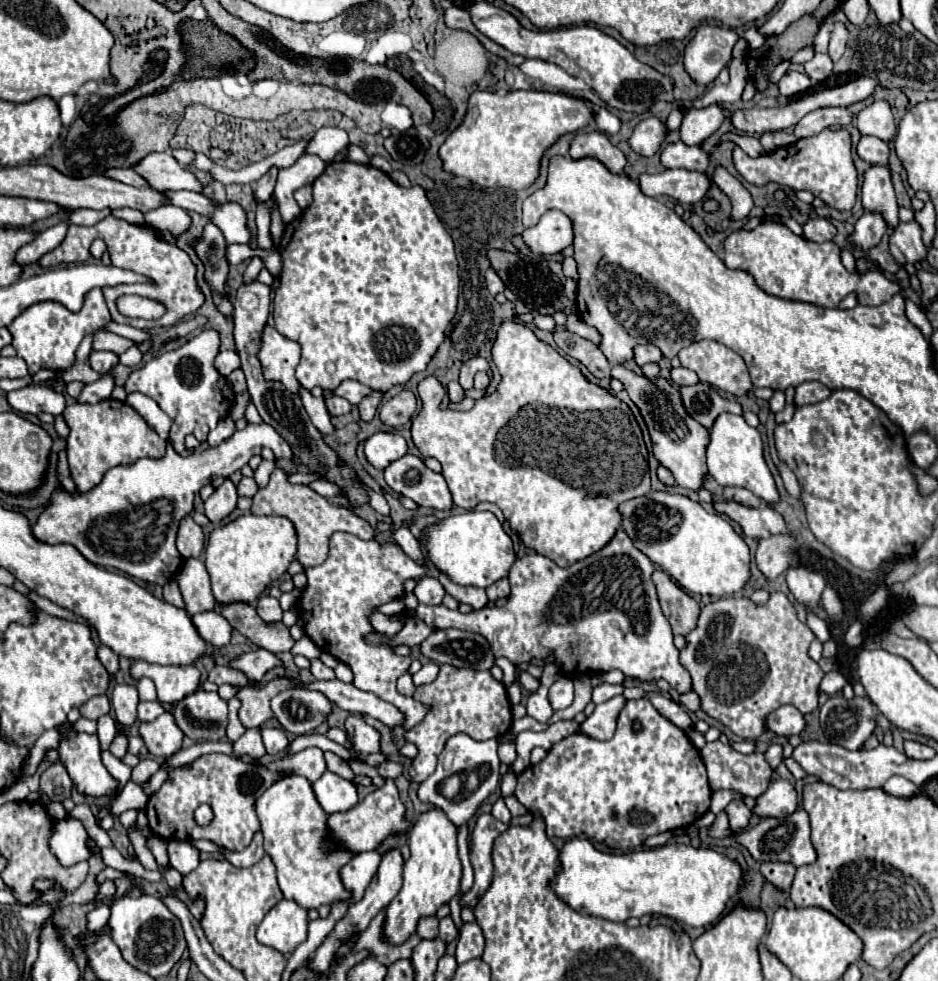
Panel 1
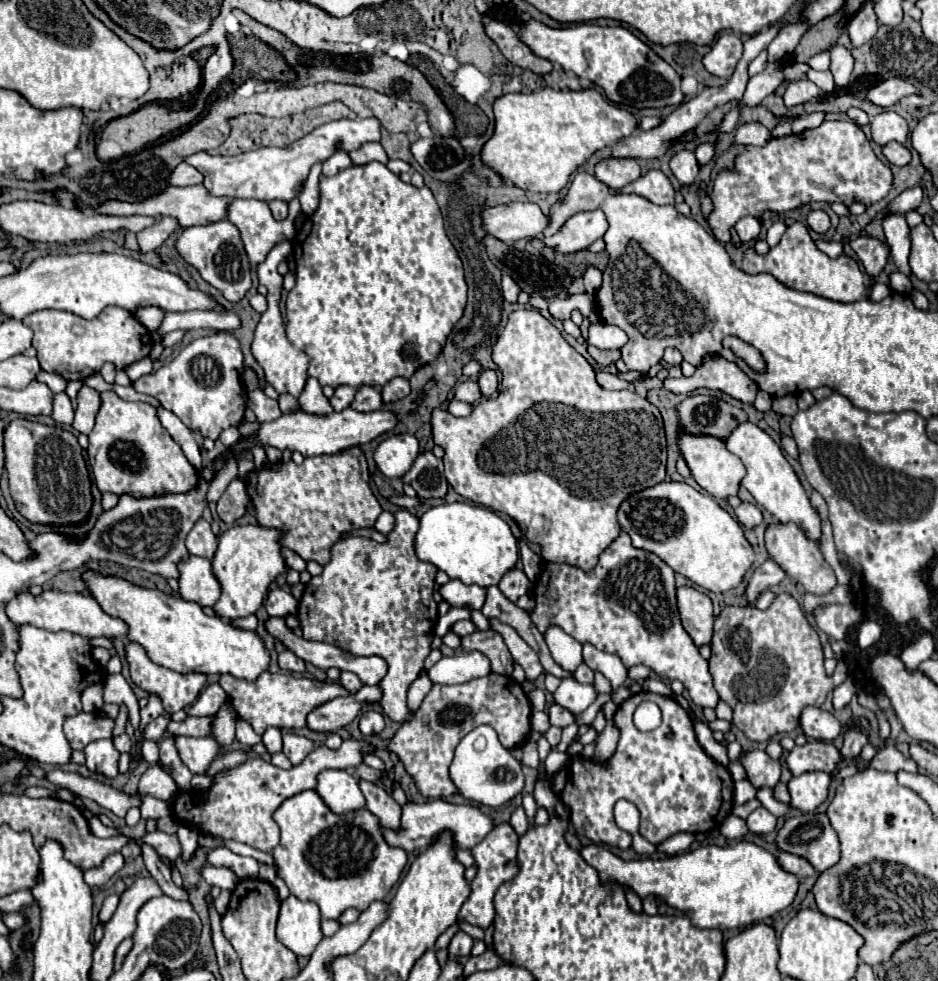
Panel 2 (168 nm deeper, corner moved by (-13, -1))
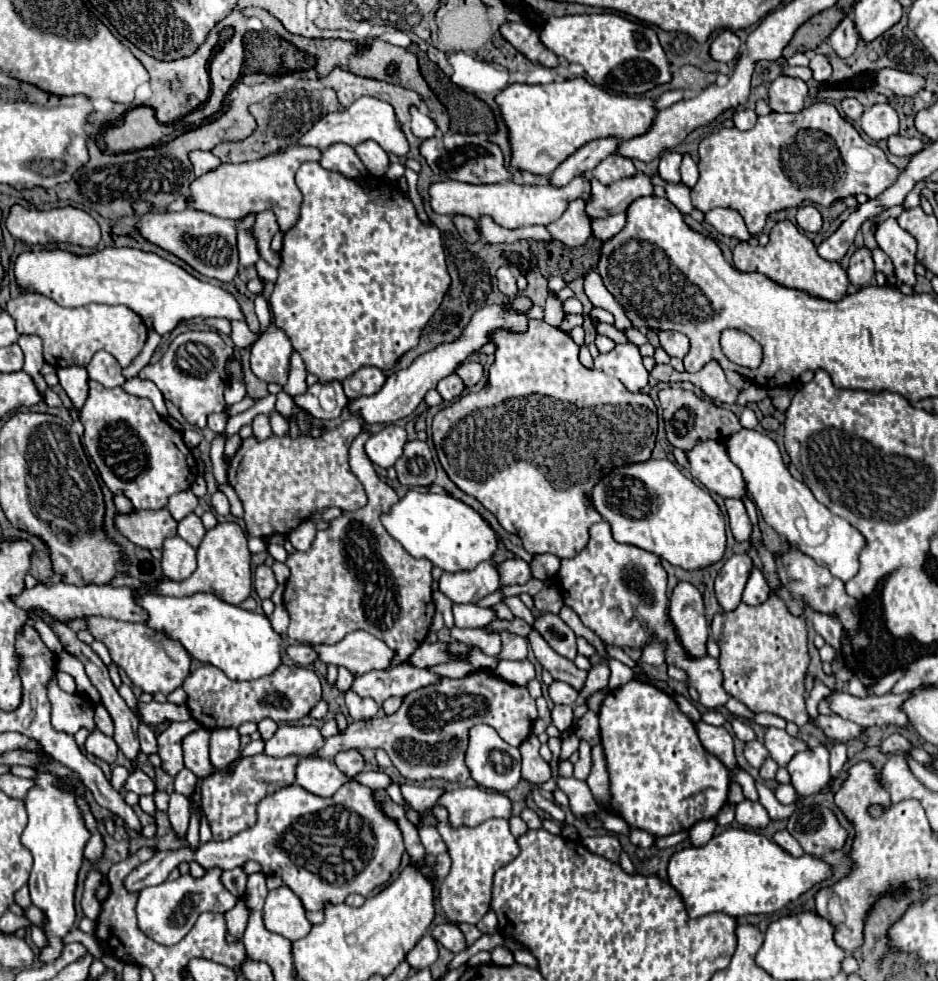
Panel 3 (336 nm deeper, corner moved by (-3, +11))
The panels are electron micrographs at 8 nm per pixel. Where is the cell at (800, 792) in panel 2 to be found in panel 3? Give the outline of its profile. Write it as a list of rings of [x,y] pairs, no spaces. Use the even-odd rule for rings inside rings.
[[[816,746],[798,752],[786,766],[792,778],[792,786],[800,798],[820,792],[830,780],[830,748]]]

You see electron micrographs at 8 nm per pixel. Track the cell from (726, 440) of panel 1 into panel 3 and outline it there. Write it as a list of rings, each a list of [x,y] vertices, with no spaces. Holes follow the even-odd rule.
[[[742,428],[734,436],[730,436],[730,440],[726,440],[726,448],[730,460],[742,470],[746,488],[766,524],[772,526],[790,544],[798,544],[800,550],[812,556],[820,566],[826,566],[832,576],[848,582],[858,572],[858,554],[864,546],[864,536],[854,530],[846,520],[832,514],[824,504],[820,504],[810,488],[806,488],[804,482],[798,482],[788,472],[780,448],[770,436],[758,430]]]

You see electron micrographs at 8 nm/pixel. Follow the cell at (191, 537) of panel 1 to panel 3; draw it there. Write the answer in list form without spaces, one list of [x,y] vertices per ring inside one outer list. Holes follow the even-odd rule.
[[[188,514],[186,518],[182,518],[178,522],[178,536],[194,548],[198,548],[200,540],[204,538],[204,532],[206,532],[206,528],[202,526],[202,520],[196,514]]]

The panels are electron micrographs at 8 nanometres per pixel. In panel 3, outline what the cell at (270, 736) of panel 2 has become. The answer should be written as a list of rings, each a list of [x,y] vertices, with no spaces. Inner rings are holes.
[[[270,718],[260,720],[260,722],[258,722],[258,732],[260,732],[262,740],[270,740],[270,738],[274,736],[274,732],[276,732],[276,722],[270,720]]]

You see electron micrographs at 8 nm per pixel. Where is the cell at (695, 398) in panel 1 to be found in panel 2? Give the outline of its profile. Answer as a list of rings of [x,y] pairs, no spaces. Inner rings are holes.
[[[688,396],[678,406],[678,424],[684,434],[708,434],[726,440],[734,428],[748,420],[742,408],[734,408],[712,396]]]

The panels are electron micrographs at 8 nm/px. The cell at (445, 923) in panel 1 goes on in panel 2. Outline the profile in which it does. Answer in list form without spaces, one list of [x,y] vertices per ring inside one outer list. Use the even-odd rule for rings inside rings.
[[[460,930],[460,932],[456,932],[456,936],[452,938],[452,942],[450,942],[450,946],[448,946],[448,954],[450,954],[450,956],[456,956],[456,958],[470,956],[472,944],[474,944],[474,940]]]

